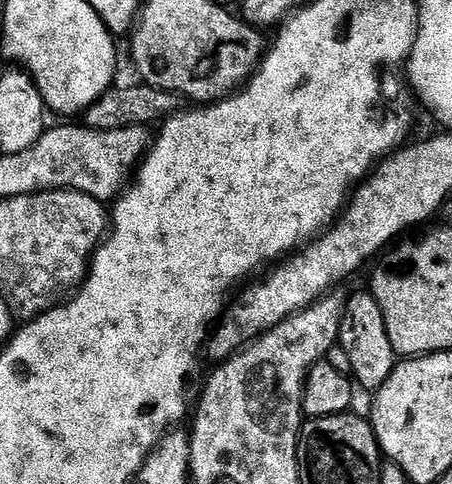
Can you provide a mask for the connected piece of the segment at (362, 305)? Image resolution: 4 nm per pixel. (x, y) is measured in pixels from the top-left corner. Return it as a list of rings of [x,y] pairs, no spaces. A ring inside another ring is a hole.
[[[373,293],[354,294],[347,300],[346,306],[341,307],[337,345],[342,346],[350,366],[354,369],[352,378],[369,392],[376,392],[382,387],[393,372],[396,365],[396,355],[392,348],[392,340],[388,340],[388,330],[384,328],[384,316],[380,312],[380,304],[376,301]]]

